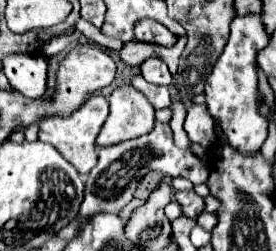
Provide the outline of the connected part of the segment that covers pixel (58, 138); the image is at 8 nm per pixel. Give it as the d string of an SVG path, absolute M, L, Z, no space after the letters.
M95 94L91 96L91 100L87 100L87 104L83 104L83 108L79 108L79 112L75 112L75 116L71 116L71 120L43 120L39 124L39 140L49 142L65 160L69 160L69 164L77 168L79 174L87 174L95 166L97 160L95 138L107 114L109 114L107 100L101 94Z

